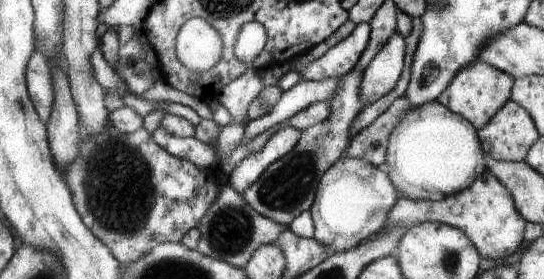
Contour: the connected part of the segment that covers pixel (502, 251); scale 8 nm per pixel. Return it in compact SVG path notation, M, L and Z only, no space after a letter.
M484 171L476 181L472 181L466 189L446 195L440 201L412 201L412 199L398 199L390 211L382 227L372 235L378 237L380 233L390 231L396 225L412 227L420 223L440 223L450 225L456 229L462 229L462 233L474 243L482 259L494 259L504 257L516 249L516 255L522 247L522 231L526 225L526 219L516 211L510 191L488 171Z

